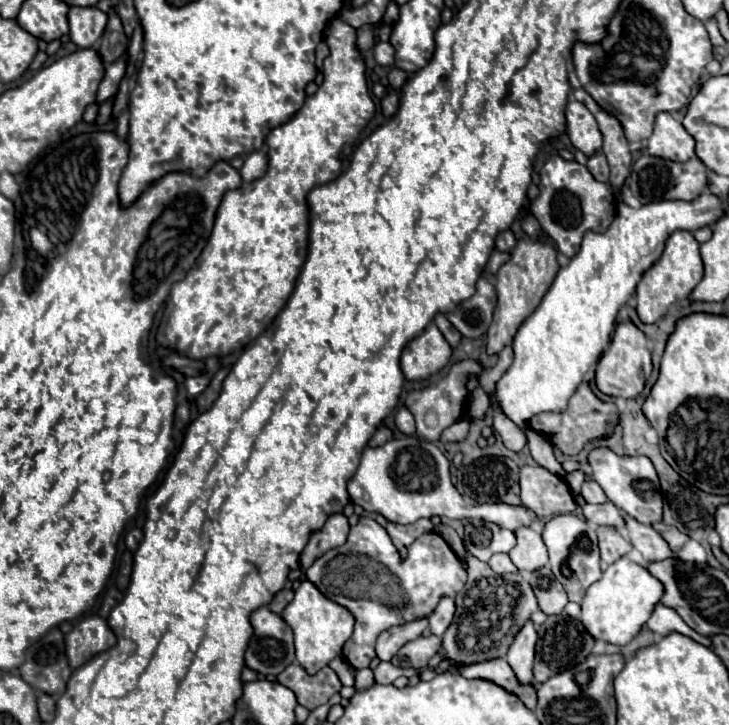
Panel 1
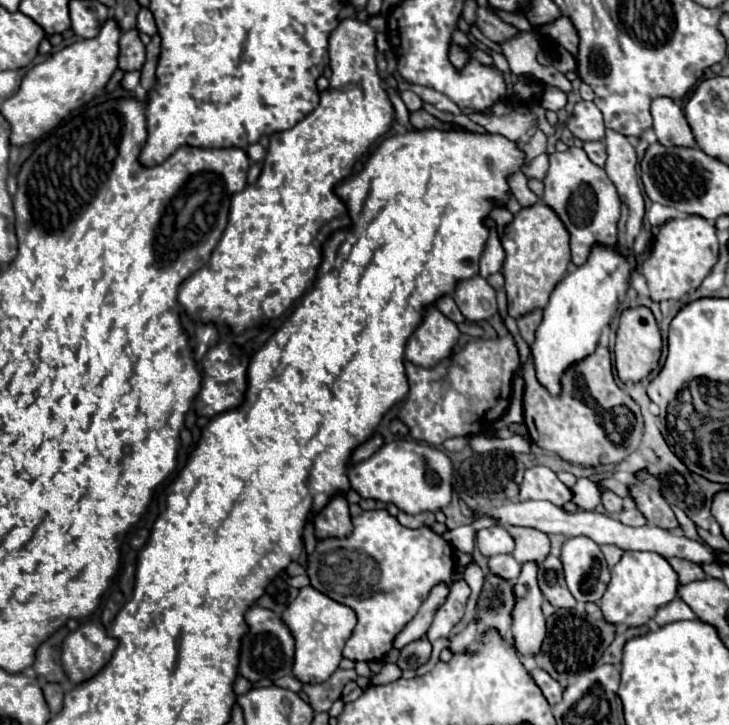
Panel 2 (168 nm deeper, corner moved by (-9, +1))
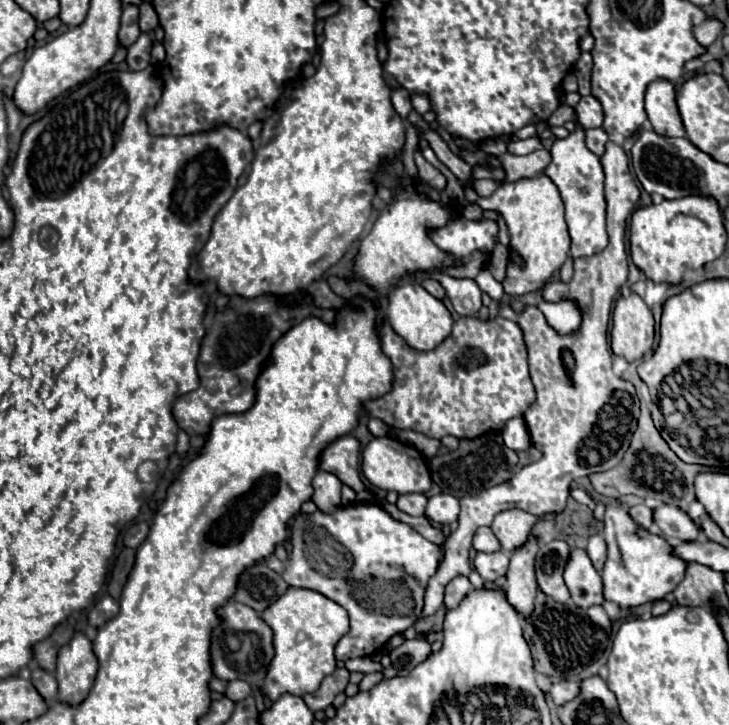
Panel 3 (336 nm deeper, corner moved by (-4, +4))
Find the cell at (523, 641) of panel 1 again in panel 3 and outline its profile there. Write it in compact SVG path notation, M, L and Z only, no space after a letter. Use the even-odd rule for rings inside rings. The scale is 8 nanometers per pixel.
M531 536L525 546L517 548L511 554L511 566L507 572L507 586L505 586L507 602L523 618L529 618L533 614L533 600L539 590L533 566L535 554L537 554L537 538Z

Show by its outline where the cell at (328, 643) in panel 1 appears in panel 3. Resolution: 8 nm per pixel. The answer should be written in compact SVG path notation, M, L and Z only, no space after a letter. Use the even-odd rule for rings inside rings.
M289 588L277 602L261 612L261 618L273 628L275 658L269 666L261 690L277 700L283 692L303 696L315 692L321 680L335 670L335 644L349 630L349 614L337 602L307 588Z

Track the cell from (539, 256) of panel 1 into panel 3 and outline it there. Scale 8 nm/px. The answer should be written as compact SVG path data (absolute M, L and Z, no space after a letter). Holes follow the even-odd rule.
M543 174L499 186L489 198L482 198L472 188L465 189L465 199L479 204L481 208L491 208L501 214L509 230L509 262L507 276L503 280L503 290L507 296L523 296L527 292L541 290L551 276L561 268L569 256L569 234L563 214L563 202L557 186Z

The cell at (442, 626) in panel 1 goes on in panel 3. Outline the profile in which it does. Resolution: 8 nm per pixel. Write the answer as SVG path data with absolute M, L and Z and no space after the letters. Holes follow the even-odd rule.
M467 576L453 578L445 588L445 610L457 608L457 604L461 604L461 600L467 596L469 590L471 590L471 582L467 580Z

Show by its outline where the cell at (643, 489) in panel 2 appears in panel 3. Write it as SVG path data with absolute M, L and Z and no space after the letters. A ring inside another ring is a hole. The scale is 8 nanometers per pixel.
M663 504L653 510L653 522L657 530L671 540L695 540L699 534L699 528L693 524L693 520L677 506Z

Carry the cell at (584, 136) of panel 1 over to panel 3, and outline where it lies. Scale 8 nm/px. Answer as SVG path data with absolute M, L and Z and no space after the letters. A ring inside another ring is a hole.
M585 96L579 100L579 104L573 108L575 110L575 122L579 128L589 130L589 128L601 128L603 126L603 110L597 98Z

